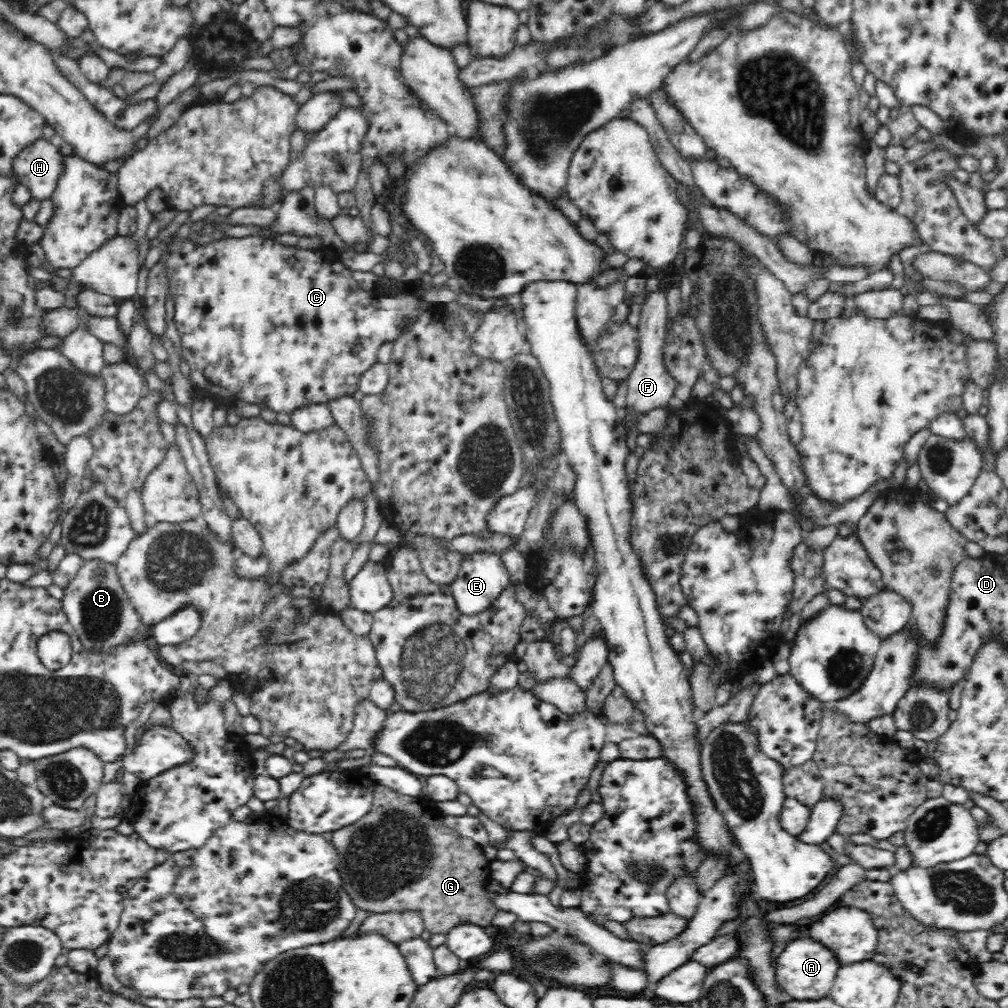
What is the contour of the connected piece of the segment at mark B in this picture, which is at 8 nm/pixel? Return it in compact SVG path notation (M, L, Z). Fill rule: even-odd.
M85 561L77 575L63 589L61 612L72 625L84 650L94 654L110 654L118 646L141 639L146 624L132 605L115 564Z

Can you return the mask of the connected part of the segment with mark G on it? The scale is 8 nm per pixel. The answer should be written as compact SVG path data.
M377 785L373 790L370 810L350 826L333 831L332 844L339 858L343 888L358 909L371 914L419 910L429 933L448 933L465 923L486 927L499 912L488 901L484 886L490 880L489 866L482 846L443 822L443 812L432 800L419 794L406 796L391 788Z

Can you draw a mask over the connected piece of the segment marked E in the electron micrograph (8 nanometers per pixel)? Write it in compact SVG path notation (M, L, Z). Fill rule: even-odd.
M472 552L464 555L456 578L451 582L452 594L458 609L464 614L478 614L490 606L506 586L510 586L508 571L503 565L501 556L494 552Z

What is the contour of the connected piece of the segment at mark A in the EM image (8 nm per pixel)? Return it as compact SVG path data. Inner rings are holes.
M808 936L792 939L785 947L782 954L775 959L776 979L782 985L782 989L796 1000L828 997L835 976L842 966L835 950L820 943L818 939L812 939Z

